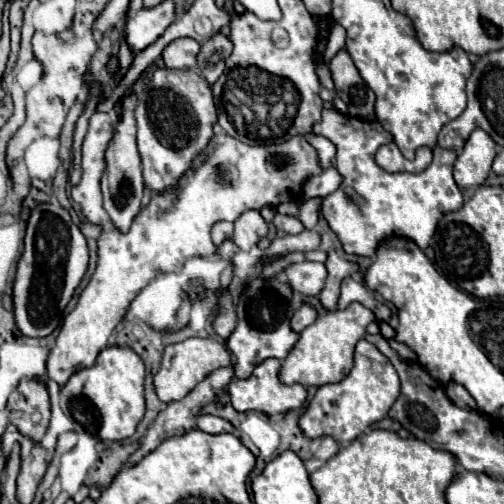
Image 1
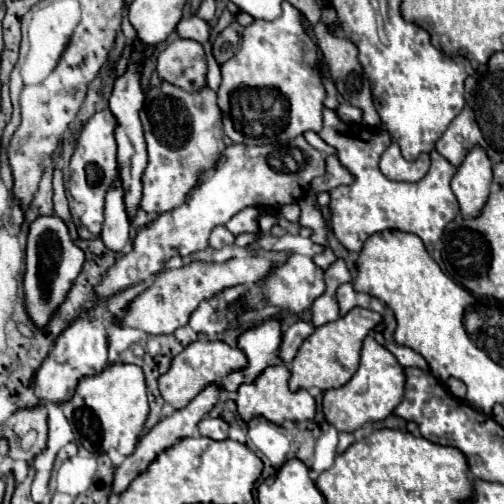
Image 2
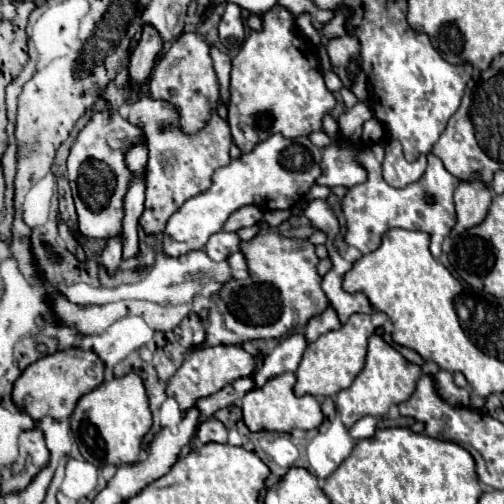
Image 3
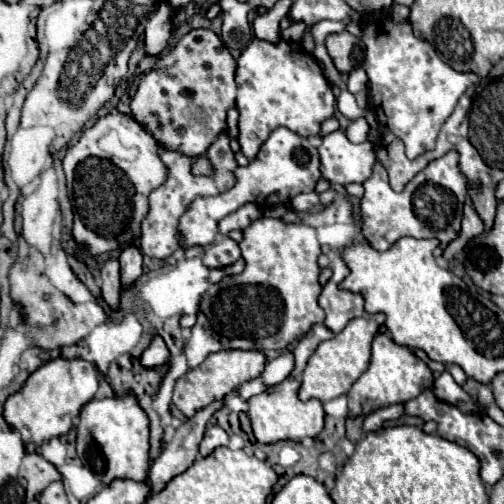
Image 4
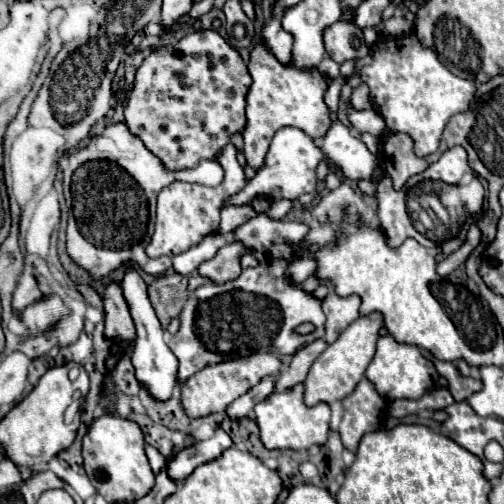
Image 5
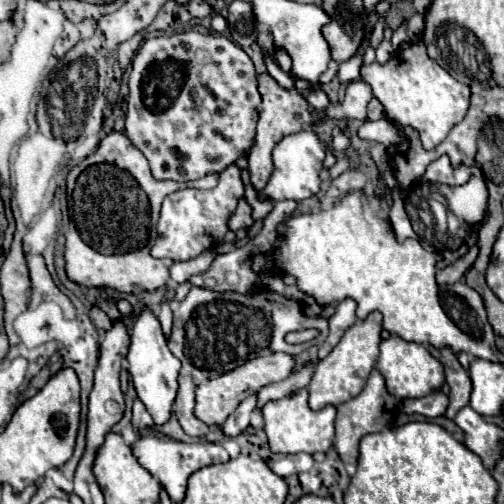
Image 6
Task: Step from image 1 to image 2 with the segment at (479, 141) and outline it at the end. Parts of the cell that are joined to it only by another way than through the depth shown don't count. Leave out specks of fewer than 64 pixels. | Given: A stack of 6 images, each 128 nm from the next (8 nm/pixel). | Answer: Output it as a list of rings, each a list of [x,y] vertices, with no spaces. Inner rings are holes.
[[[482,148],[468,152],[452,178],[452,192],[458,198],[462,218],[476,218],[492,190],[492,162]]]

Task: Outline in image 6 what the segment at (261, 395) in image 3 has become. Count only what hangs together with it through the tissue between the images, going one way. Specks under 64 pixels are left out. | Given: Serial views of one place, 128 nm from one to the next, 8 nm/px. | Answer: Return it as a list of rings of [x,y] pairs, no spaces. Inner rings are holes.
[[[300,390],[288,398],[268,402],[262,408],[264,416],[264,432],[270,442],[272,452],[280,454],[316,454],[316,452],[328,452],[334,446],[334,418],[336,418],[336,408],[326,406],[324,410],[310,410],[308,406],[308,390]]]

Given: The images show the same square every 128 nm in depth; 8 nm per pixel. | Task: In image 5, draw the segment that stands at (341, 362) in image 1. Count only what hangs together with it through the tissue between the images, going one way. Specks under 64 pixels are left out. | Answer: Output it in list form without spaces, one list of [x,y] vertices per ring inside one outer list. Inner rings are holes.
[[[372,312],[372,316],[360,316],[338,336],[338,340],[334,344],[330,344],[316,358],[316,362],[312,364],[312,368],[308,372],[308,378],[304,382],[306,406],[316,406],[318,402],[332,404],[336,400],[346,398],[356,388],[356,384],[364,378],[364,372],[374,358],[376,340],[380,338],[380,328],[382,328],[382,314],[380,312]]]

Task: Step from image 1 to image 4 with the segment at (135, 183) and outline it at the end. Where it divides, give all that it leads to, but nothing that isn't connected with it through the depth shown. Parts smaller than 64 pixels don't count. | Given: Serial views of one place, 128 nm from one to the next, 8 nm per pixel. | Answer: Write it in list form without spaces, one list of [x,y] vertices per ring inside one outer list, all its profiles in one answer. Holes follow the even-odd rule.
[[[110,258],[104,264],[100,276],[102,276],[102,298],[104,298],[104,302],[112,310],[118,310],[118,306],[120,306],[120,266],[118,266],[118,260]]]

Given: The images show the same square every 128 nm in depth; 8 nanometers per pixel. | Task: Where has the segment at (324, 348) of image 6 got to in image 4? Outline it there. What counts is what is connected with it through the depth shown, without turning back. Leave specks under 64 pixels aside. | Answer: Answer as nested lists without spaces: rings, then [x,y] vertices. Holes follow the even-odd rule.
[[[336,254],[330,268],[332,268],[332,278],[328,280],[328,284],[320,294],[320,308],[326,312],[326,322],[324,322],[326,328],[338,334],[352,318],[364,316],[364,298],[360,294],[340,290],[338,287],[349,274],[348,267],[342,262],[340,254]]]

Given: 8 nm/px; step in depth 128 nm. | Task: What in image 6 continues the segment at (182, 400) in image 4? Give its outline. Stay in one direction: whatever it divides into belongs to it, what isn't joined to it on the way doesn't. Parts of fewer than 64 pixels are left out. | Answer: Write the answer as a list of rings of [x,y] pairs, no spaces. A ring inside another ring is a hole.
[[[282,352],[248,360],[240,368],[236,368],[236,370],[224,374],[224,376],[220,376],[220,378],[216,378],[216,380],[208,380],[208,384],[202,384],[196,390],[196,416],[204,424],[208,424],[212,428],[214,426],[222,426],[226,422],[226,418],[238,408],[238,404],[244,398],[256,394],[260,388],[264,388],[268,384],[274,384],[274,382],[280,382],[280,380],[288,378],[294,368],[296,368],[294,358],[290,354],[282,354]]]

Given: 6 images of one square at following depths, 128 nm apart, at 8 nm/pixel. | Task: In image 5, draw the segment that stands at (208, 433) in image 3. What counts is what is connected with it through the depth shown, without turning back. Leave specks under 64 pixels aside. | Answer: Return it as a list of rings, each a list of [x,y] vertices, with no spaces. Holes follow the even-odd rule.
[[[216,430],[212,438],[204,440],[204,442],[196,442],[188,448],[182,448],[180,452],[176,452],[168,462],[166,462],[166,472],[172,480],[182,482],[184,478],[188,478],[196,466],[206,464],[210,460],[216,460],[226,448],[232,446],[230,436],[224,430]]]

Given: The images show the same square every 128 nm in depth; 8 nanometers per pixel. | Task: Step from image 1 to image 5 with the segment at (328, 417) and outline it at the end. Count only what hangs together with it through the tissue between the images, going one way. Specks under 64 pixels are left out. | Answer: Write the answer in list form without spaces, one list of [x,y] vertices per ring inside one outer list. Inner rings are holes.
[[[382,336],[378,340],[378,350],[376,350],[376,356],[372,358],[370,366],[366,368],[366,376],[368,376],[368,380],[374,382],[376,390],[386,400],[396,400],[396,398],[414,398],[416,400],[438,384],[438,372],[436,372],[432,360],[426,360],[418,346],[400,344],[392,336]]]

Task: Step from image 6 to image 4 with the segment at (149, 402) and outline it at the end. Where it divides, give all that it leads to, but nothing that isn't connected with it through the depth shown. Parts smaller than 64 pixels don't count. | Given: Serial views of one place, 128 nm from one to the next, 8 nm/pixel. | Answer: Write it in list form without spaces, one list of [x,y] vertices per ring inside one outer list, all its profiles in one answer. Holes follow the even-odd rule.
[[[128,246],[120,252],[120,274],[122,274],[122,290],[130,290],[134,282],[142,276],[142,254],[138,248]],[[158,334],[152,336],[150,346],[142,352],[140,364],[148,370],[156,370],[156,372],[162,372],[162,374],[166,374],[170,370],[170,352],[168,352],[164,340]]]

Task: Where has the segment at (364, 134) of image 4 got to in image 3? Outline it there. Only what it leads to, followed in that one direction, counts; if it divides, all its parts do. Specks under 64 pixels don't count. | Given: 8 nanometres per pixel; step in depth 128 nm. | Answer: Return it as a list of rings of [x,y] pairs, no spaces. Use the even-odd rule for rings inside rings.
[[[358,102],[354,108],[346,110],[340,118],[338,118],[338,126],[340,126],[340,132],[346,140],[352,140],[352,142],[358,142],[360,136],[362,136],[362,124],[366,120],[372,118],[372,110],[368,108],[366,102]]]

